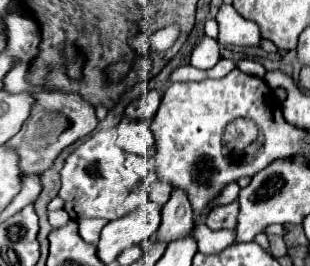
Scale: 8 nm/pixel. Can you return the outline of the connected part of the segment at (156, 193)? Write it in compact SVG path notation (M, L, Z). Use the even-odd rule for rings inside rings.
M154 177L154 181L150 183L150 201L158 203L162 207L170 199L170 193L172 193L172 187L168 187L168 183L160 183Z

